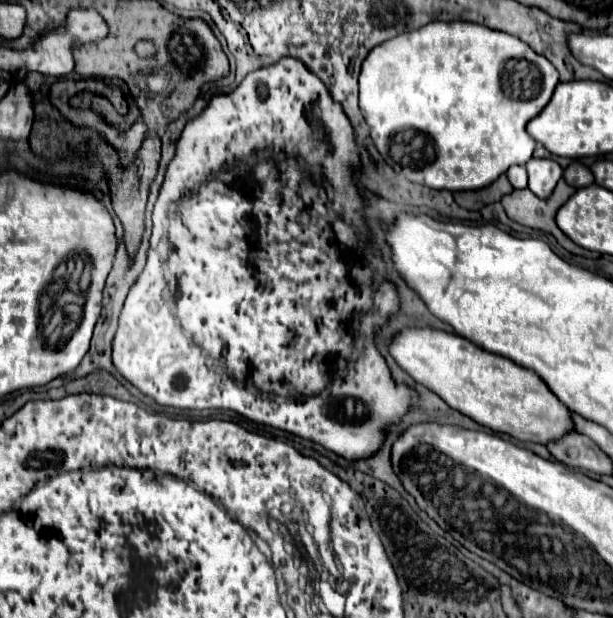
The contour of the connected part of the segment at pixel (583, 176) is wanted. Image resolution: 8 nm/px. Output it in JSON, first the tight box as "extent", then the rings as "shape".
{"extent":[563,162,593,188],"shape":[[[571,162],[565,172],[563,172],[563,178],[569,186],[573,188],[583,188],[583,186],[589,186],[593,184],[593,174],[587,166],[583,166],[581,162]]]}

